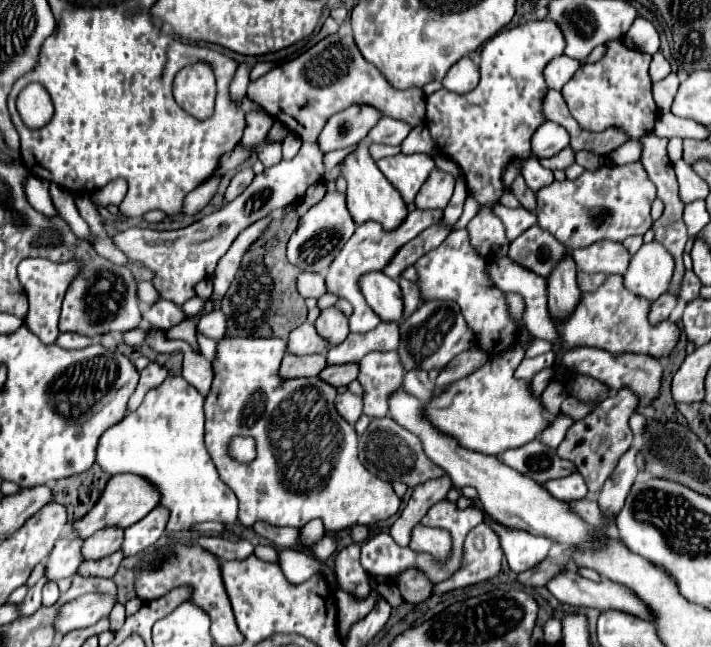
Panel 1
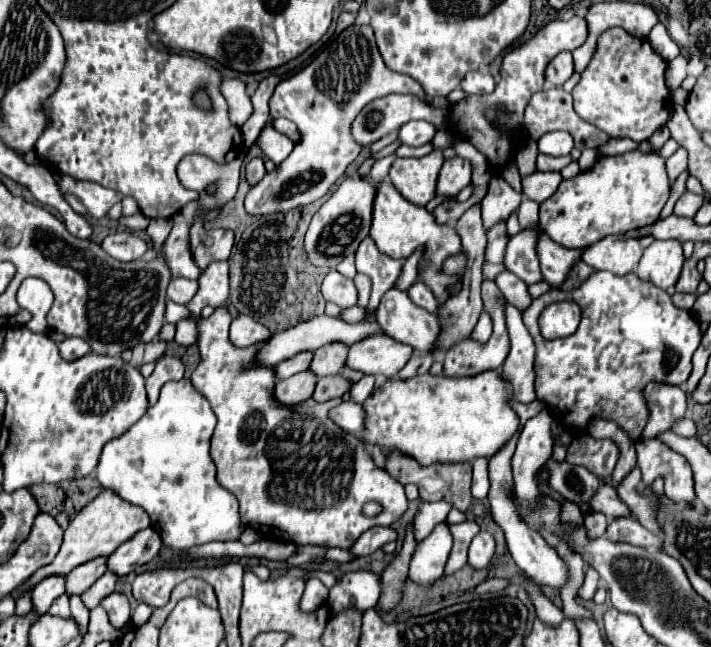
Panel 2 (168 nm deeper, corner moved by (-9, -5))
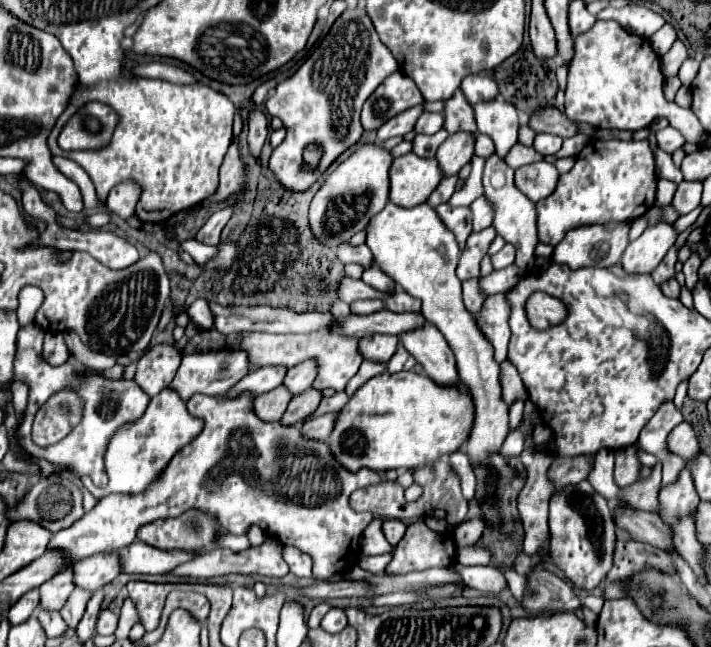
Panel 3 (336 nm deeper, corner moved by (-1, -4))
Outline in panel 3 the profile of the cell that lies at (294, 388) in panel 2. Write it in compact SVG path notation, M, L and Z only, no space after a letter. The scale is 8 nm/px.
M278 386L270 394L260 394L258 398L254 398L254 414L264 422L276 422L282 418L290 400L290 394L286 394L286 390Z

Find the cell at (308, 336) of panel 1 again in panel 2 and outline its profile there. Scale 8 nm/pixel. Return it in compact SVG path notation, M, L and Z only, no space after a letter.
M302 351L302 353L298 353L298 355L294 355L294 357L290 357L290 359L282 361L282 363L278 363L278 365L276 365L276 375L278 375L280 379L284 379L284 377L290 377L290 375L294 375L294 373L306 371L306 369L310 367L312 357L314 357L314 351Z

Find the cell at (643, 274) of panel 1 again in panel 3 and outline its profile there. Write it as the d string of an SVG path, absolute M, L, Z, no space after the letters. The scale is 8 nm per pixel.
M668 222L650 224L640 238L632 240L622 254L622 268L630 274L650 274L674 246L678 232Z

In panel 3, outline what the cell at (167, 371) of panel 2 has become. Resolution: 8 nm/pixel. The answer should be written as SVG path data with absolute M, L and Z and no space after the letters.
M174 344L150 346L136 362L134 380L148 396L156 396L170 384L180 362L182 352Z

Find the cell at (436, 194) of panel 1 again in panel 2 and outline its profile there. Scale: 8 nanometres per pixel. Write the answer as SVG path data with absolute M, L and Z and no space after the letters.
M446 159L440 175L438 175L438 183L436 183L436 195L438 197L448 197L448 199L456 199L456 195L470 185L470 163L466 159Z

